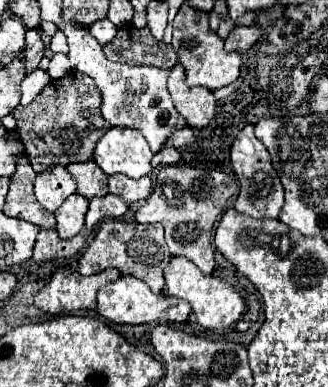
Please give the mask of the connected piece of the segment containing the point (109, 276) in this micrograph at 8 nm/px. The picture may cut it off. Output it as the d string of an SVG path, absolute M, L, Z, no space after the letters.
M59 268L51 282L35 294L35 306L49 314L69 314L73 310L89 308L99 288L119 278L119 270L109 268L93 276L81 276L69 268Z

